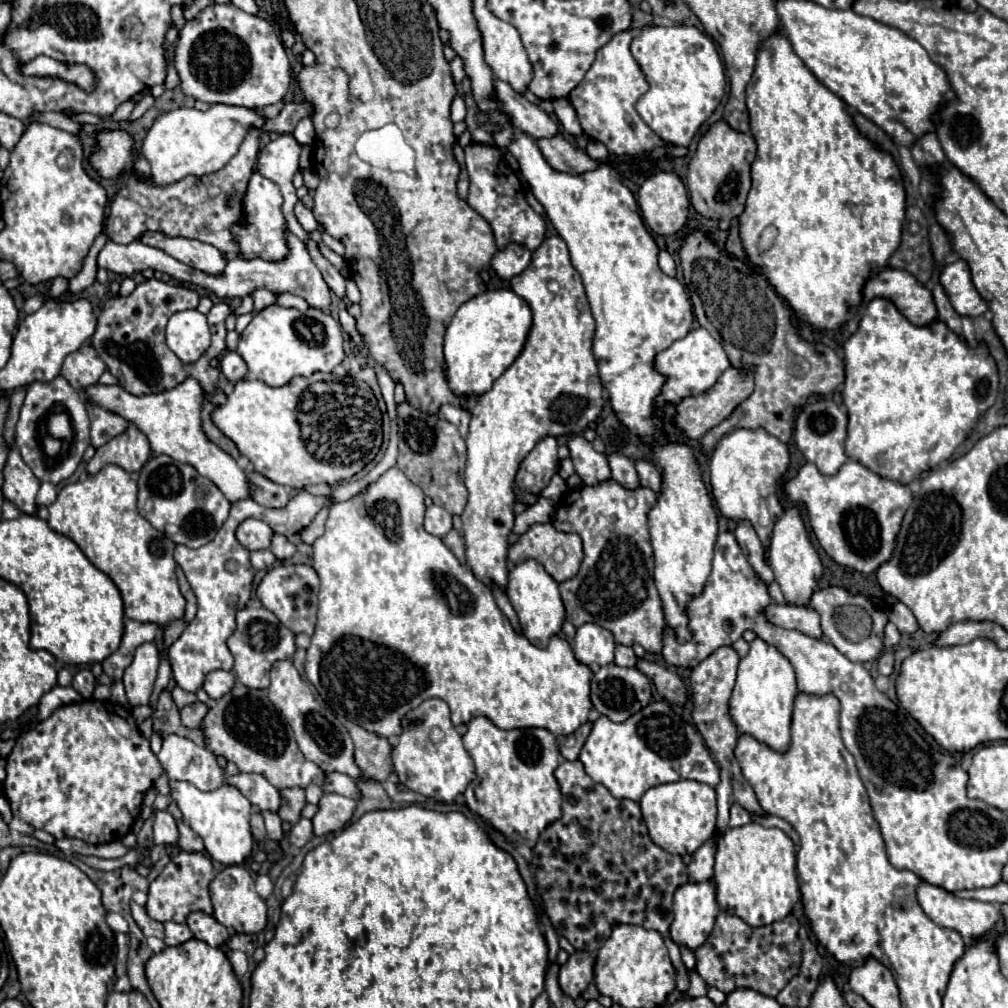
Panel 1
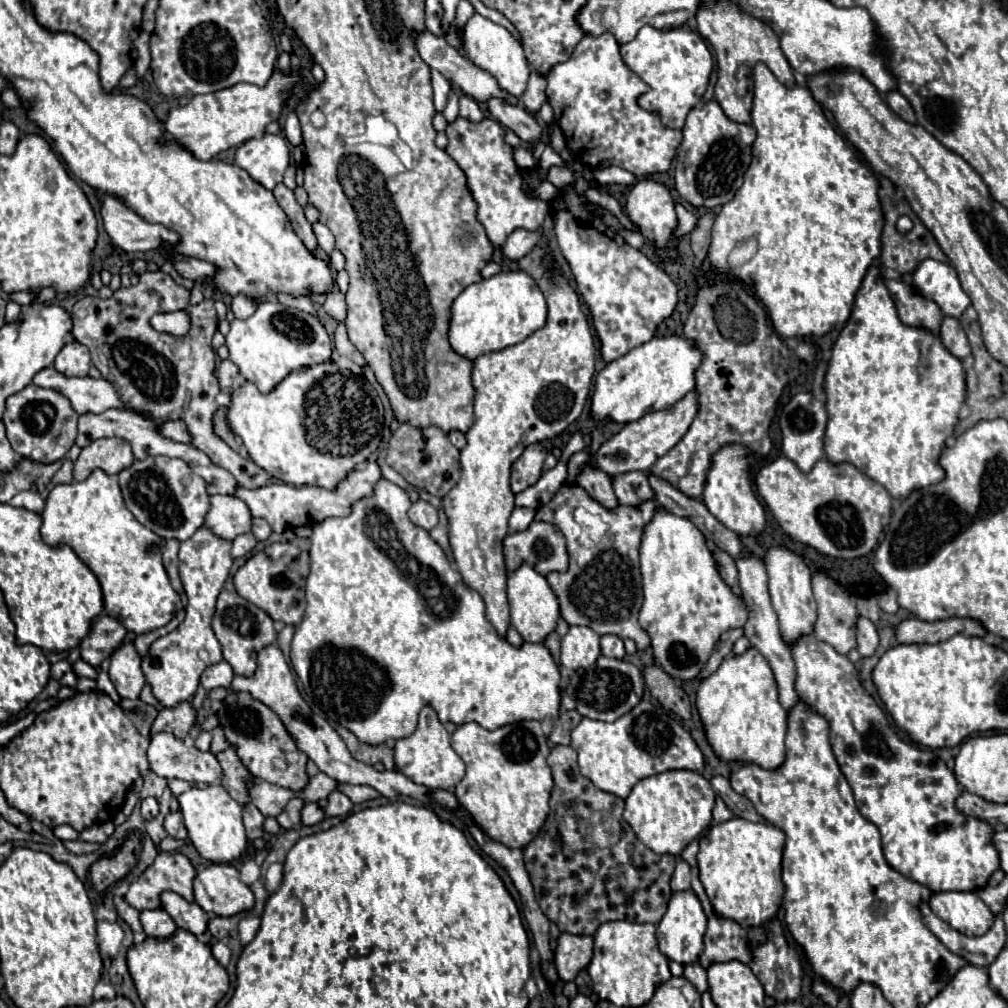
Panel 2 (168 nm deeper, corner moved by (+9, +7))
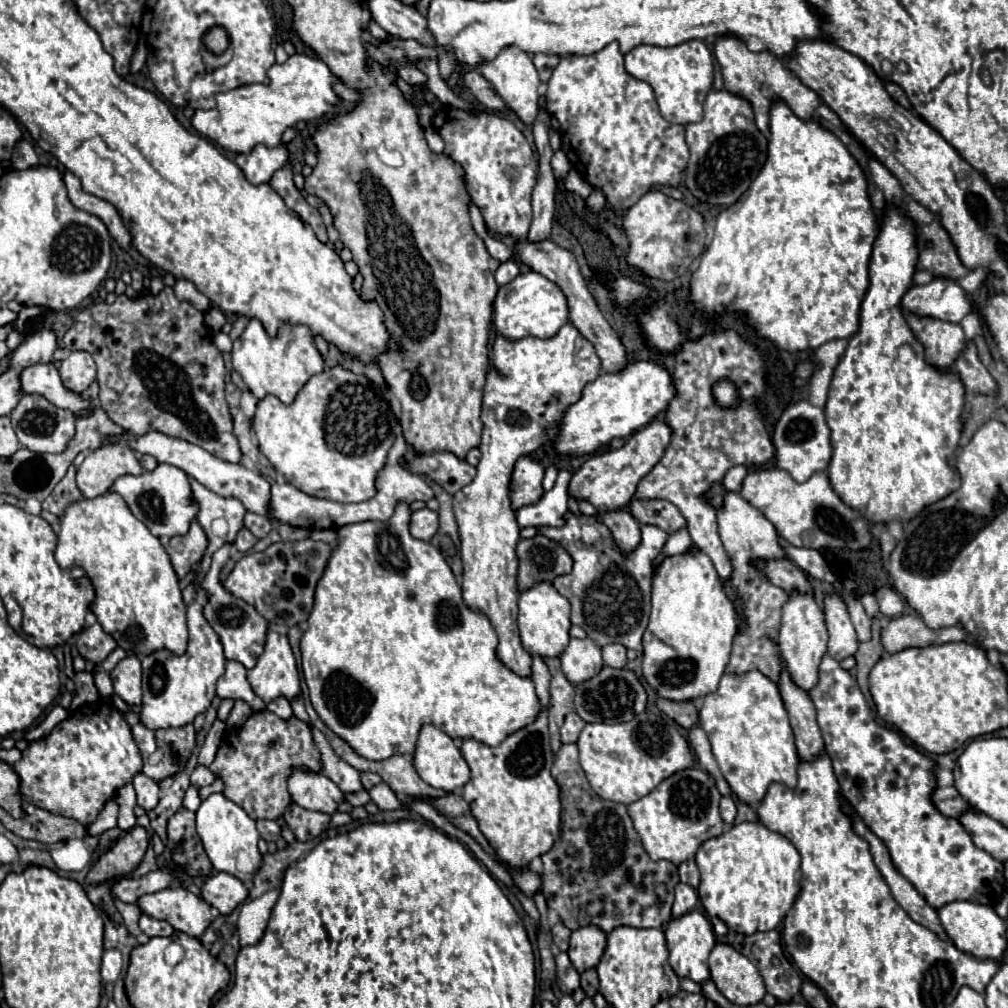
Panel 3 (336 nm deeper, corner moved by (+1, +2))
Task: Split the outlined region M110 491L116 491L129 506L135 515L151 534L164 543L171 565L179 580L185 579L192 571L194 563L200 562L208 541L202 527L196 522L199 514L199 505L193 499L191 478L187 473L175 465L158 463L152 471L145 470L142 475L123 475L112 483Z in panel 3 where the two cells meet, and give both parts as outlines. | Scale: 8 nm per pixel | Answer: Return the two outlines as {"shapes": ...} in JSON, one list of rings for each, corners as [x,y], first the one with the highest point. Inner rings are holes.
{"shapes":[[[[158,463],[152,471],[145,470],[142,475],[123,475],[112,483],[110,491],[116,491],[151,534],[160,540],[187,535],[191,524],[196,522],[199,505],[193,499],[191,478],[175,465]]],[[[198,522],[191,524],[187,535],[175,536],[165,541],[165,550],[179,580],[185,579],[192,571],[194,563],[200,562],[207,545],[207,536]]]]}

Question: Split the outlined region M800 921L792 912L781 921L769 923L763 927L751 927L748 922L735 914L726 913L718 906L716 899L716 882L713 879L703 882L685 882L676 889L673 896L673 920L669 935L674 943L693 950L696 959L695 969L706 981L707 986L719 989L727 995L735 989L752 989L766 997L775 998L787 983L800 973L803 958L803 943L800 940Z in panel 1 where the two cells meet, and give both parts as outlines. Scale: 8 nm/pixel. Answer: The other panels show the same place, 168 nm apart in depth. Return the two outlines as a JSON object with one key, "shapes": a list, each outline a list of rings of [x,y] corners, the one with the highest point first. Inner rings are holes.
{"shapes":[[[[713,879],[703,882],[685,882],[676,889],[673,896],[673,920],[669,927],[669,935],[679,946],[686,945],[695,950],[712,933],[714,922],[721,908],[716,899],[716,882]]],[[[720,910],[712,933],[694,952],[695,969],[707,986],[727,995],[735,989],[752,989],[766,997],[775,998],[787,983],[800,973],[803,943],[800,940],[800,921],[792,912],[781,921],[763,927],[751,927],[735,914]]]]}

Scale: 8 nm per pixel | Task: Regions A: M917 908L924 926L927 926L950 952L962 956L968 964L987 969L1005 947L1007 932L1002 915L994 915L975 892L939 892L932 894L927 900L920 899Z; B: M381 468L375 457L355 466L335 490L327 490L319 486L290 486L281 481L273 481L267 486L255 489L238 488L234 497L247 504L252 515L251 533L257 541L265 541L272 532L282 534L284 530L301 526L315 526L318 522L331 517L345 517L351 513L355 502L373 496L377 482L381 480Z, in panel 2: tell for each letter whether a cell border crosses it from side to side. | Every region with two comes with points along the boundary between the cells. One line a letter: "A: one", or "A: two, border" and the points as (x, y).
A: two, border (927, 900), (930, 909), (936, 915), (966, 935), (981, 935), (992, 925), (996, 915)
B: two, border (252, 517), (261, 517), (272, 531)

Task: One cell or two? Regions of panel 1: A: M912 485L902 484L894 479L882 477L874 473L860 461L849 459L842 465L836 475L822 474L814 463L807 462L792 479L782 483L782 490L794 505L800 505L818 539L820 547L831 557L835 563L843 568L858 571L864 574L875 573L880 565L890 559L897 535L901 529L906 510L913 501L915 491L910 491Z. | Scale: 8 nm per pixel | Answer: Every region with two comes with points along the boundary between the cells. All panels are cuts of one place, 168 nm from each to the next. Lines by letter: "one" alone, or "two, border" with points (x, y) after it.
A: one

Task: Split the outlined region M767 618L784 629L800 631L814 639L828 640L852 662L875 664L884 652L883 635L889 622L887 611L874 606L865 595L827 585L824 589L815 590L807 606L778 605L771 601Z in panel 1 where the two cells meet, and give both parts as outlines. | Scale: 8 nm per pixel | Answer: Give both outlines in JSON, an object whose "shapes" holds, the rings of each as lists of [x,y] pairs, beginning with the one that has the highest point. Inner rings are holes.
{"shapes":[[[[827,585],[824,589],[815,590],[807,607],[820,614],[825,640],[832,643],[840,653],[852,662],[876,664],[884,652],[883,635],[889,622],[887,611],[874,606],[865,595],[853,594],[842,587]]],[[[771,601],[767,618],[784,629],[800,631],[808,637],[825,640],[820,614],[807,606],[778,605]]]]}

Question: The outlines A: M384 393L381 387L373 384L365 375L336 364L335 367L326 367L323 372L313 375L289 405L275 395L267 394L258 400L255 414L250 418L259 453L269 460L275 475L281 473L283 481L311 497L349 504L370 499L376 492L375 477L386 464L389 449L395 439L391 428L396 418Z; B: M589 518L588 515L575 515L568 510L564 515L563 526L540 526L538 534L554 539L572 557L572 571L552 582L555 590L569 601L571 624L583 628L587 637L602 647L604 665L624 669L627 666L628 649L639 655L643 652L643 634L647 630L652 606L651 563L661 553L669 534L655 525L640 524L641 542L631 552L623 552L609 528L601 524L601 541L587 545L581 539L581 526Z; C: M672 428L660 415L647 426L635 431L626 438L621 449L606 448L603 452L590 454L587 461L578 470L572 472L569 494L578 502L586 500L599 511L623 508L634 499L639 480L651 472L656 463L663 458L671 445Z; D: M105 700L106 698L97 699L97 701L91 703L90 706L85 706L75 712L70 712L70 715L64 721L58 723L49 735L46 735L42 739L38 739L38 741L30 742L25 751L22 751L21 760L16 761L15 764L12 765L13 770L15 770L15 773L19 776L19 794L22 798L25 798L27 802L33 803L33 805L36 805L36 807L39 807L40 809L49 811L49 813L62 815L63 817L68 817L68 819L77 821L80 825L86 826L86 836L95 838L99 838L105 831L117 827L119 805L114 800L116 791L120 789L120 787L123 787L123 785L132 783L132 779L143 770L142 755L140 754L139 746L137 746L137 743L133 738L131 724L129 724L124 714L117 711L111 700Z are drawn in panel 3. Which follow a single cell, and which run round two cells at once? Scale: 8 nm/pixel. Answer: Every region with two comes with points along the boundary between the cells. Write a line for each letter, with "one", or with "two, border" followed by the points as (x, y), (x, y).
A: one
B: two, border (601, 646), (611, 642), (618, 642), (627, 649)
C: one
D: two, border (113, 800), (111, 799), (98, 813), (94, 821), (86, 826)

